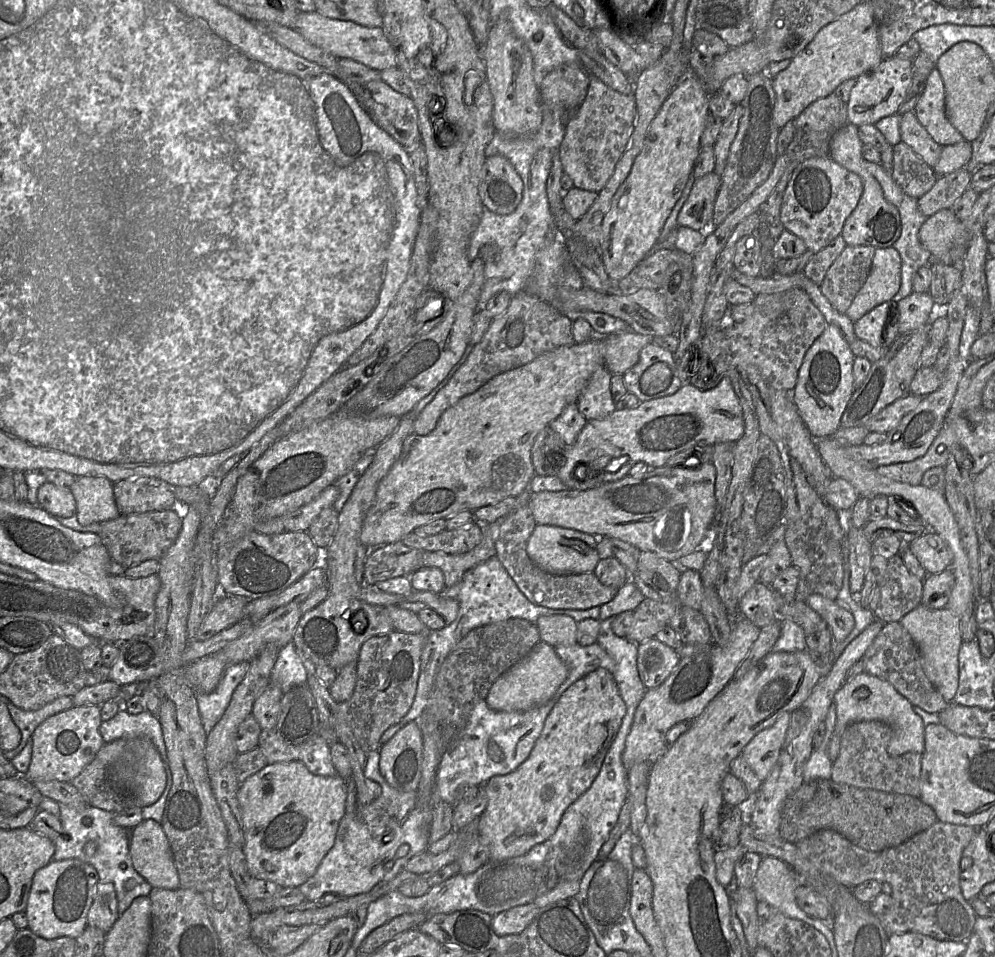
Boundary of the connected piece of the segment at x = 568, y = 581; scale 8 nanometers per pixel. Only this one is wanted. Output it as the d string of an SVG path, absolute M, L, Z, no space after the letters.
M528 504L514 508L500 521L495 541L496 555L519 590L534 605L551 609L586 610L611 601L620 588L601 584L593 572L569 575L552 575L537 567L529 558L526 545L537 525Z

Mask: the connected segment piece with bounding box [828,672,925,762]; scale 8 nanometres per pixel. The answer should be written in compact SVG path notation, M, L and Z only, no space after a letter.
M865 672L846 679L833 697L837 721L828 746L828 757L833 762L840 750L840 739L845 728L851 723L865 720L879 720L887 723L893 735L887 747L891 756L908 752L922 755L925 749L925 725L922 718L913 710L913 705L886 680Z

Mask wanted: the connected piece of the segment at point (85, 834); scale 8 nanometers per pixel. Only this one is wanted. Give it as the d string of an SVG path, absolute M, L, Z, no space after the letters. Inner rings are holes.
M89 804L84 808L59 805L59 820L64 833L54 841L55 852L52 860L61 861L76 858L92 865L98 873L100 882L113 883L118 900L119 916L127 910L136 897L148 896L153 887L134 869L129 853L128 829L114 823L114 813L93 807ZM88 842L94 842L97 845L97 851L93 855L86 855L84 852L84 846ZM128 879L136 881L136 886L132 890L127 890L125 887Z

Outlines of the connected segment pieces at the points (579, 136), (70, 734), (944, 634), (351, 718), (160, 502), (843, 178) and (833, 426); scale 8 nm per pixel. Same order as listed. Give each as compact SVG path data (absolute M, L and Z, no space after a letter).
M590 74L586 97L568 120L564 139L558 148L563 171L573 180L574 188L598 193L603 189L626 148L635 120L633 94L617 92Z
M97 705L73 706L47 718L31 736L31 762L24 777L34 785L51 780L71 782L94 760L105 744L99 732L101 723L100 706Z
M923 605L917 606L899 621L916 643L922 666L930 682L948 703L953 702L959 684L958 654L963 643L960 617L947 608L930 610Z
M392 631L366 640L357 659L357 677L351 698L338 703L338 719L349 726L361 749L368 754L379 751L382 734L409 711L420 675L421 653L428 631L405 633Z
M151 477L131 478L113 484L120 515L143 514L179 508L174 487Z
M830 156L809 158L796 167L787 184L780 209L781 222L816 254L841 234L845 220L856 208L862 192L861 178Z
M827 324L805 353L794 387L793 403L814 440L831 437L840 427L841 417L854 391L854 358L848 341L835 324Z

